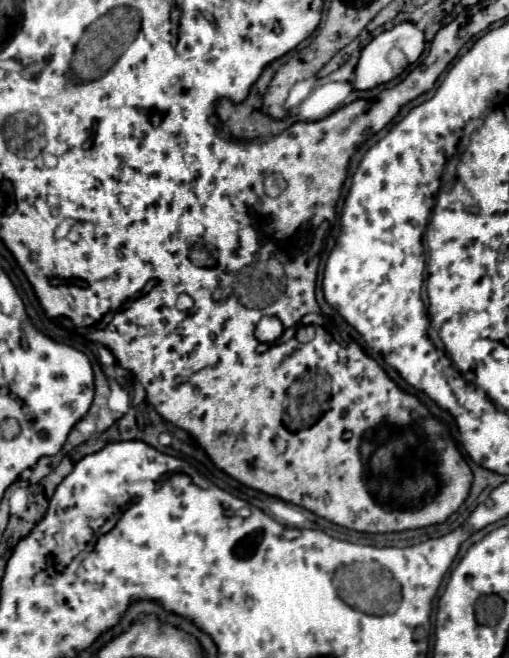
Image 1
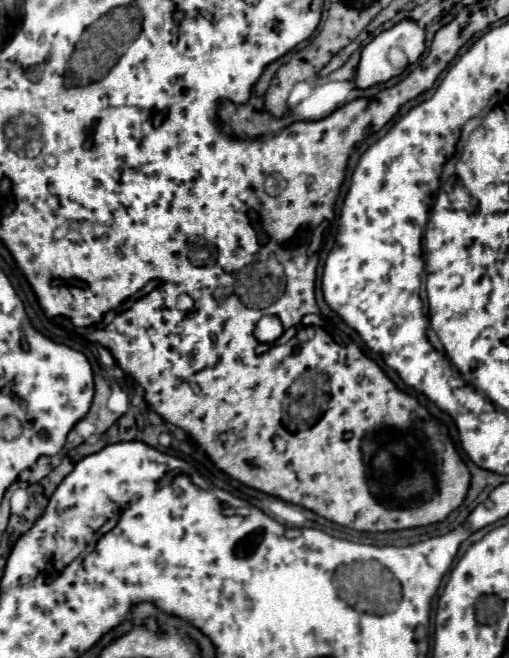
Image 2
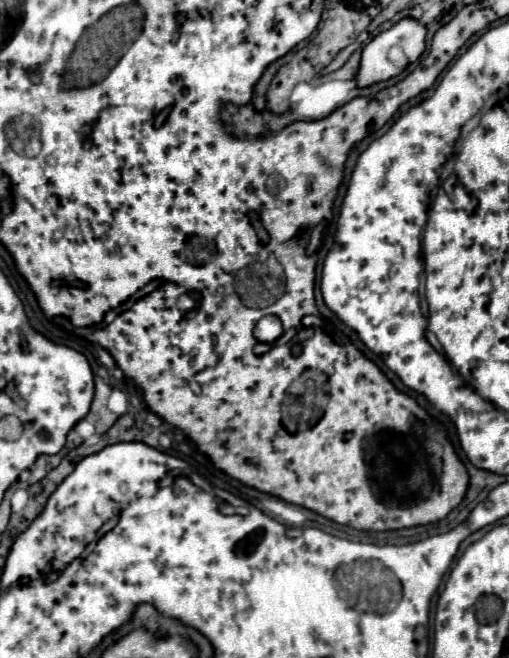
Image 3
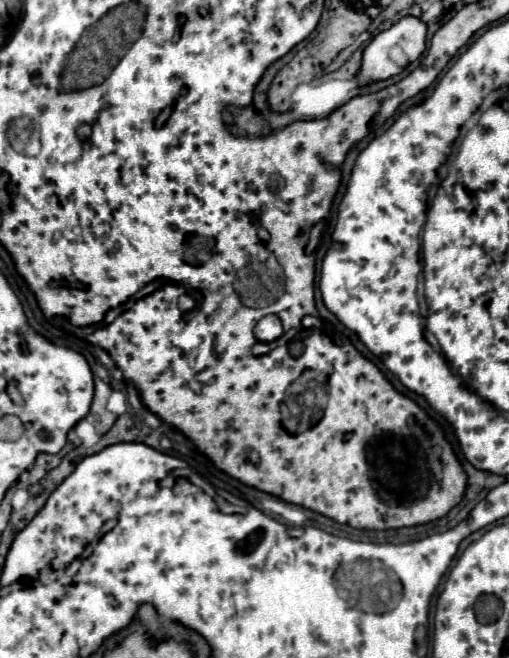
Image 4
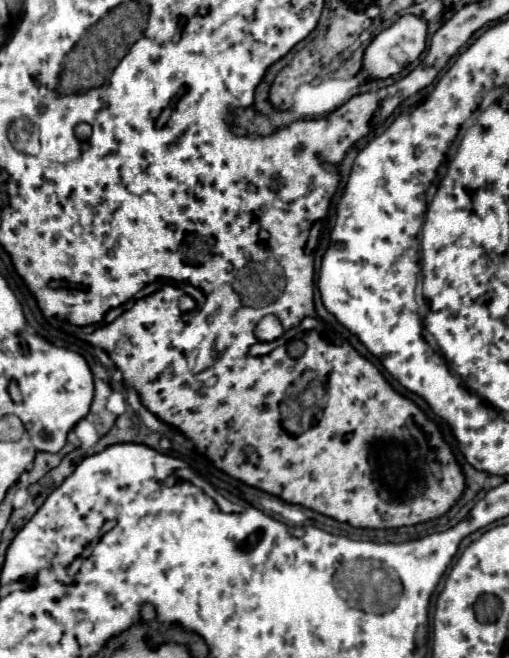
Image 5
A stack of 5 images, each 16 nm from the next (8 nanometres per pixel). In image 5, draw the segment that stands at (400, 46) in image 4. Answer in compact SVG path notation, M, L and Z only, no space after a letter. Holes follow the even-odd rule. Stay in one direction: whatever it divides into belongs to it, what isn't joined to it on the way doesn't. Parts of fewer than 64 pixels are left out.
M414 14L400 16L390 28L382 30L372 40L372 44L366 48L360 78L362 80L368 80L368 78L388 78L392 74L402 72L404 64L414 62L424 52L424 48L426 48L426 30L428 30L428 24L426 24L426 20L422 16L414 16ZM396 54L400 54L400 62L394 58Z

